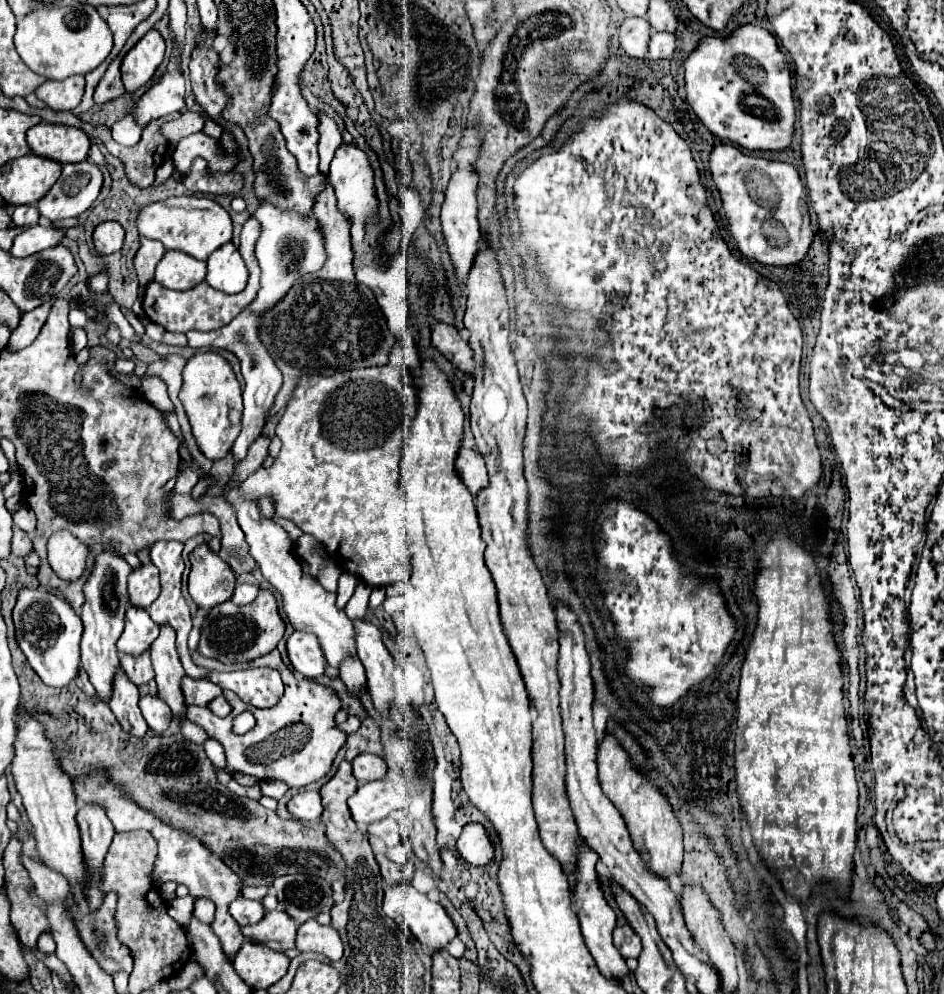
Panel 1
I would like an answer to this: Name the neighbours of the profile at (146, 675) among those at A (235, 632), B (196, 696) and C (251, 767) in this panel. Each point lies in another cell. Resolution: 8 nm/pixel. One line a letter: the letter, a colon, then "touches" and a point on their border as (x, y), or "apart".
A: apart
B: apart
C: apart

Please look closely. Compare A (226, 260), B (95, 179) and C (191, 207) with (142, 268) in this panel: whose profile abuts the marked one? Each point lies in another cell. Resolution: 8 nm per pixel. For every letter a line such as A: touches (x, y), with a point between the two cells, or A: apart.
A: apart
B: apart
C: touches (155, 239)

